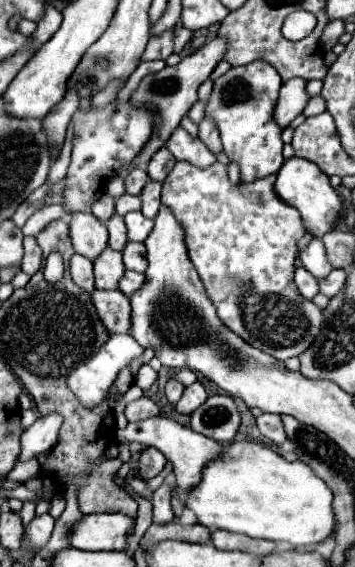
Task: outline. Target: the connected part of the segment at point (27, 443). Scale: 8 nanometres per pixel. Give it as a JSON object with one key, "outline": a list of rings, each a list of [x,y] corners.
{"outline":[[[51,413],[47,417],[39,417],[27,431],[21,435],[21,455],[17,461],[37,459],[47,453],[57,443],[57,433],[61,427],[61,415]]]}

